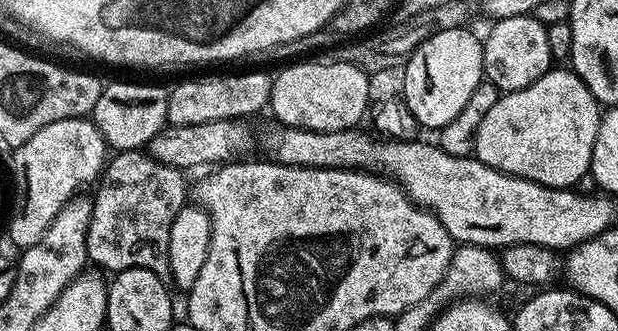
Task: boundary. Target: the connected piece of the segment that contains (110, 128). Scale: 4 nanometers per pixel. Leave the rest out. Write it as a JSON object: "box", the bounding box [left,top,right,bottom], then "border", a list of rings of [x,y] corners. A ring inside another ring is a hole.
{"box":[93,81,168,151],"border":[[[131,81],[104,84],[103,94],[97,99],[93,110],[93,120],[103,140],[115,151],[139,151],[150,146],[151,141],[167,125],[167,94],[168,90],[159,85],[134,85]]]}

